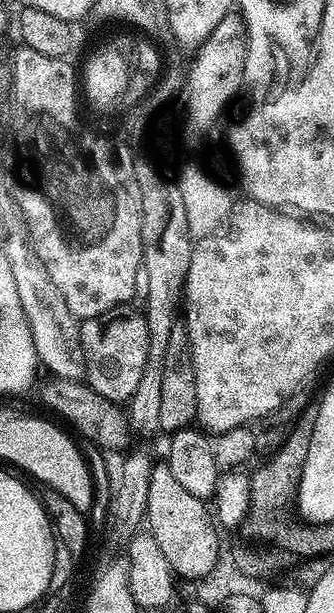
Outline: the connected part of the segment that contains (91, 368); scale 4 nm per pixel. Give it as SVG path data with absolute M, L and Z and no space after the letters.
M131 309L110 310L100 318L85 318L78 323L85 381L95 394L116 404L126 403L135 393L149 350L149 328L144 315Z

